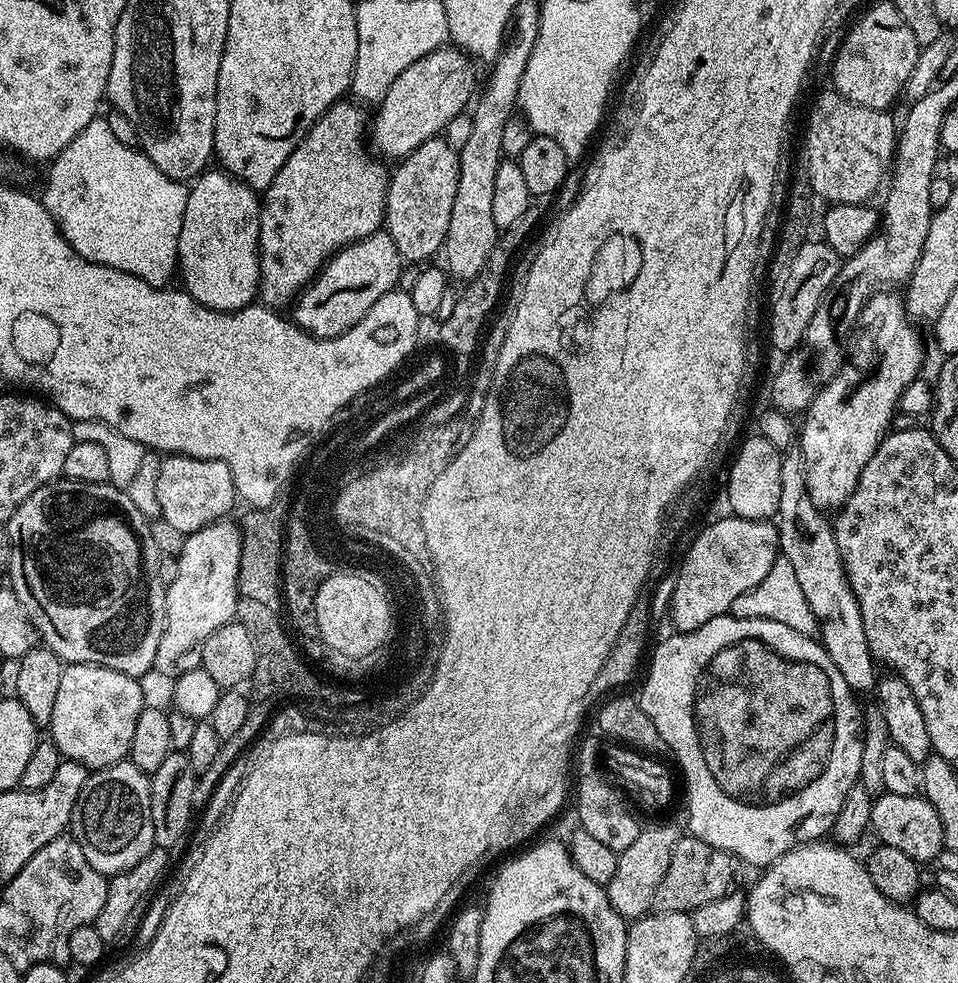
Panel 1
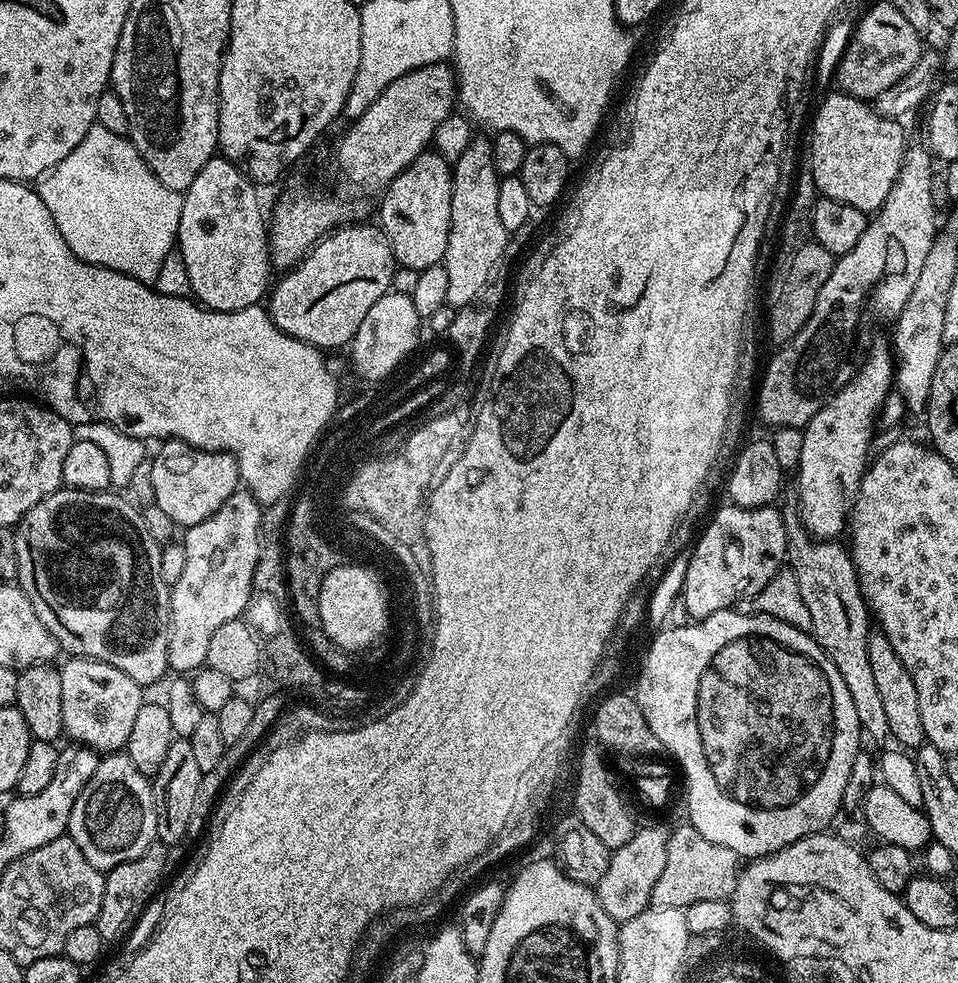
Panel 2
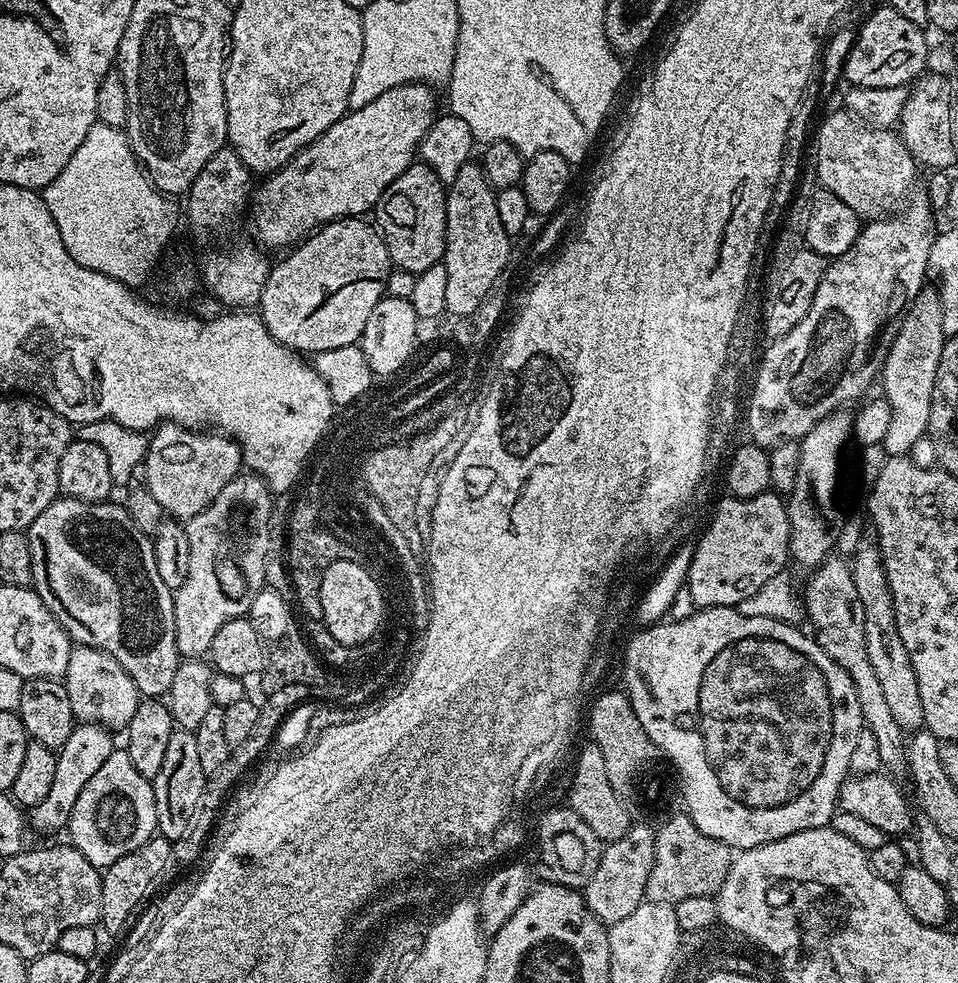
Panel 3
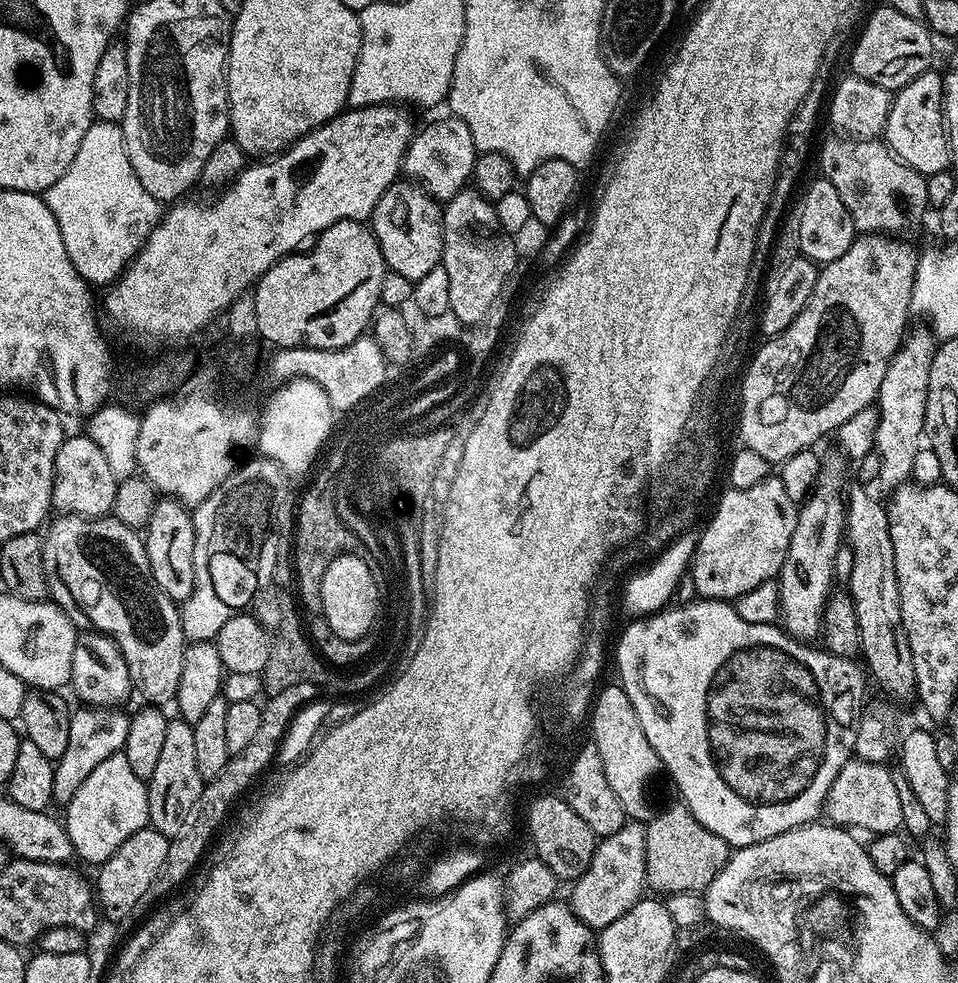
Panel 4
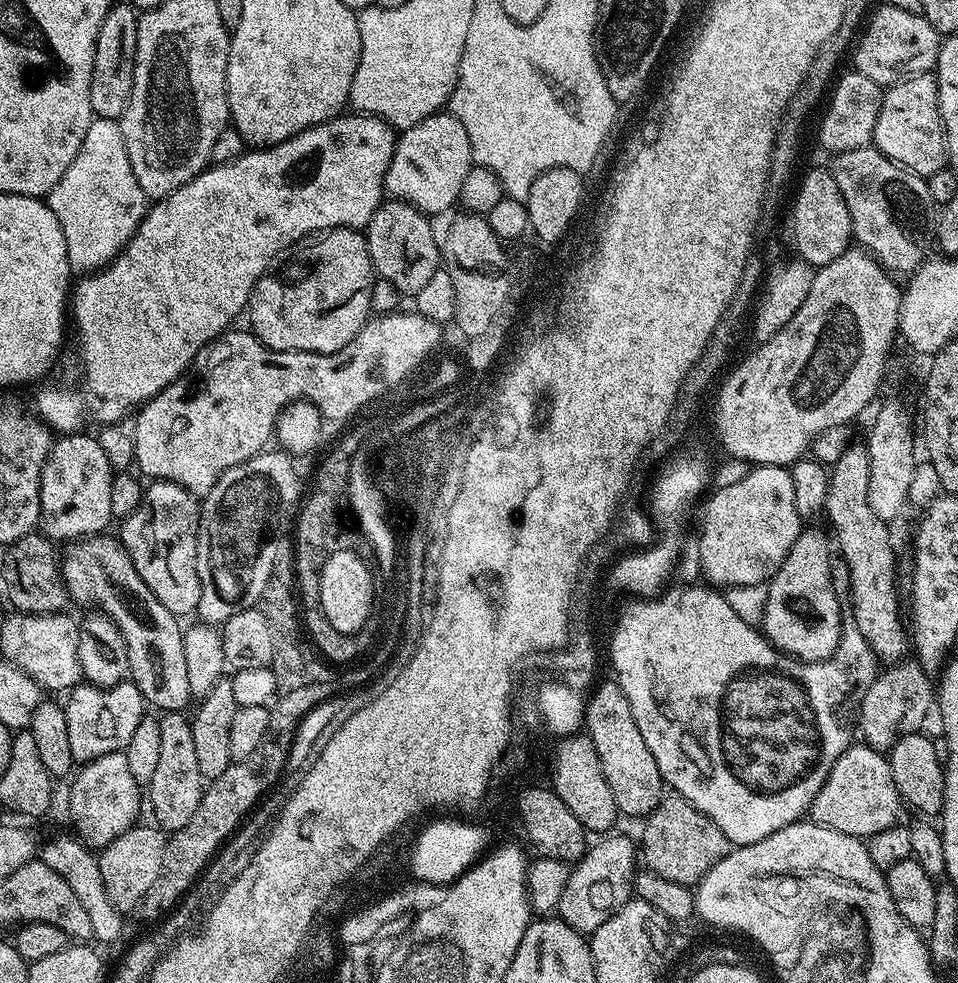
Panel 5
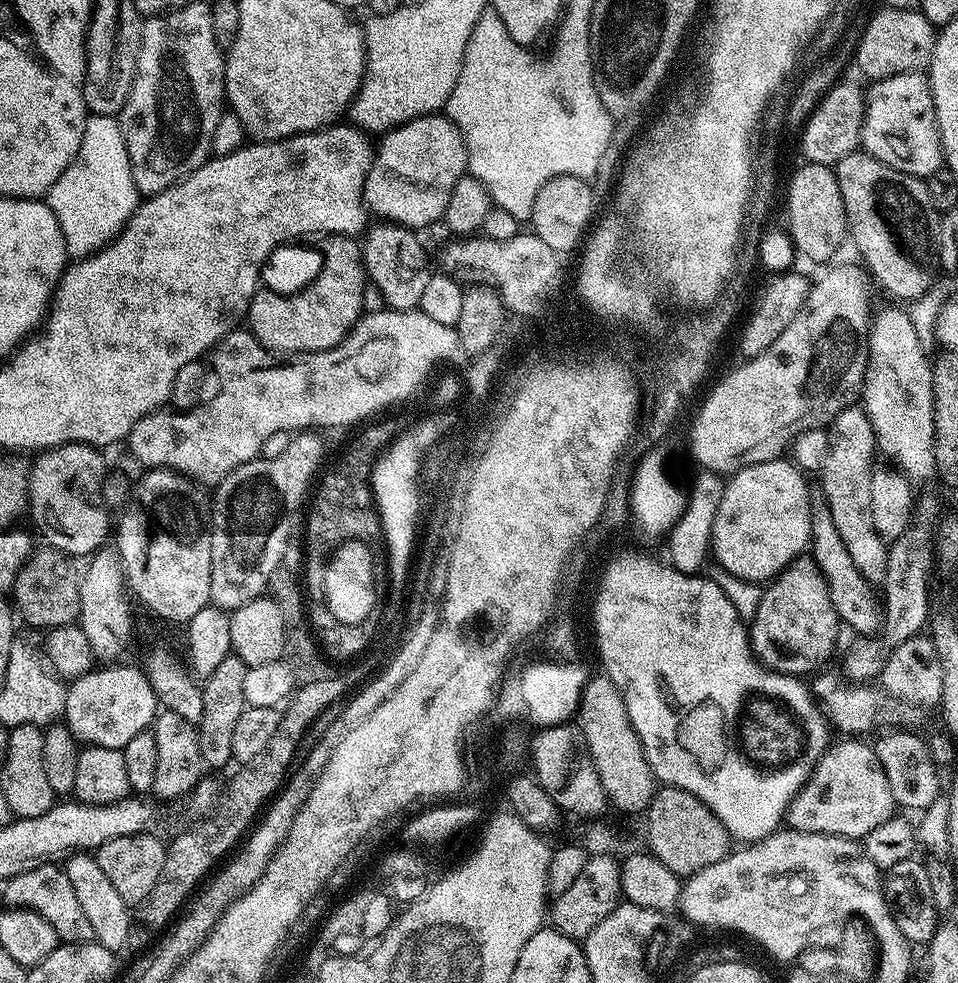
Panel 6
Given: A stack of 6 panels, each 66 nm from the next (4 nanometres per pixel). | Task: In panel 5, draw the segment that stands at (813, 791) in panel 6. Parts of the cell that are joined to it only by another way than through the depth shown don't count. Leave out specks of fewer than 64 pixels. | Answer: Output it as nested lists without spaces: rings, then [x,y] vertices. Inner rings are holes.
[[[856,742],[834,762],[822,790],[818,790],[814,798],[810,820],[823,828],[867,838],[897,823],[900,808],[900,792],[896,789],[887,755],[863,742]]]

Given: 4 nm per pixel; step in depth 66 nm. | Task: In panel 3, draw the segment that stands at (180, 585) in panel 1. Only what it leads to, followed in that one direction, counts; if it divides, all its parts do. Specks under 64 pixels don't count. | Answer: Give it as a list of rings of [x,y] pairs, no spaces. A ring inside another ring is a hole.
[[[240,475],[218,493],[218,498],[202,510],[202,514],[192,516],[186,522],[190,542],[190,570],[186,570],[186,582],[174,592],[174,626],[176,645],[181,657],[200,658],[210,650],[214,634],[218,629],[239,616],[247,617],[254,598],[265,585],[264,575],[268,560],[264,557],[268,547],[268,497],[264,485],[256,479],[243,479]]]

